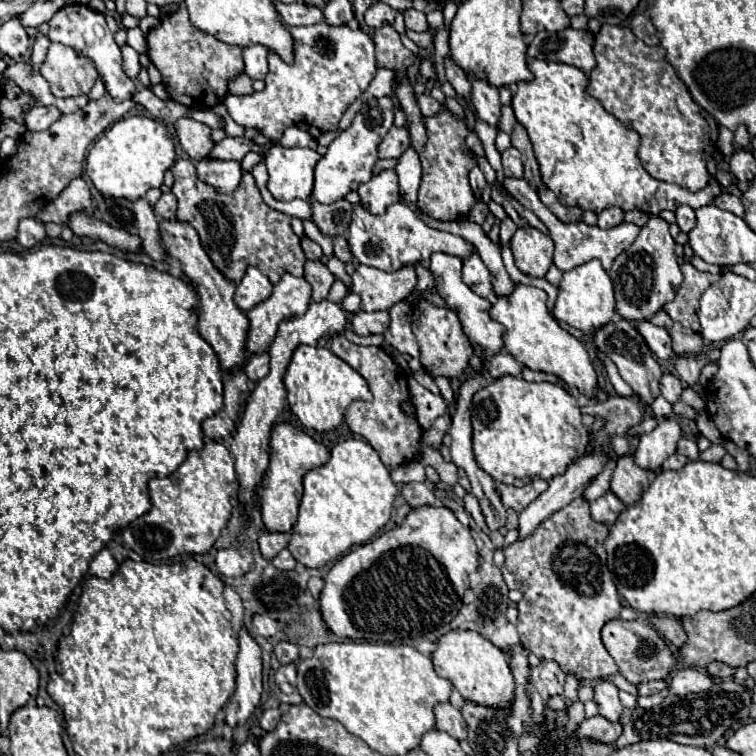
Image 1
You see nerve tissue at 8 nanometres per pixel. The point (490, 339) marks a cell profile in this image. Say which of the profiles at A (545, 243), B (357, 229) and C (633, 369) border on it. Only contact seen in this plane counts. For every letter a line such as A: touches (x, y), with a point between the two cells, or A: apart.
A: apart
B: touches (446, 253)
C: apart

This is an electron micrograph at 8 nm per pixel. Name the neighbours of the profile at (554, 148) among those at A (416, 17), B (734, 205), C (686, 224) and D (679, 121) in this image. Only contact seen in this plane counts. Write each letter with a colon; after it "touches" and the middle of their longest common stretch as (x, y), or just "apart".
A: apart
B: touches (717, 195)
C: touches (684, 204)
D: touches (639, 142)

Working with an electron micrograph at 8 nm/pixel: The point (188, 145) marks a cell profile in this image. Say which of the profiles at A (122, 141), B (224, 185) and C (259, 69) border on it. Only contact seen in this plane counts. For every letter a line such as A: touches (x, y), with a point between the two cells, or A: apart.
A: touches (175, 138)
B: touches (201, 158)
C: apart

